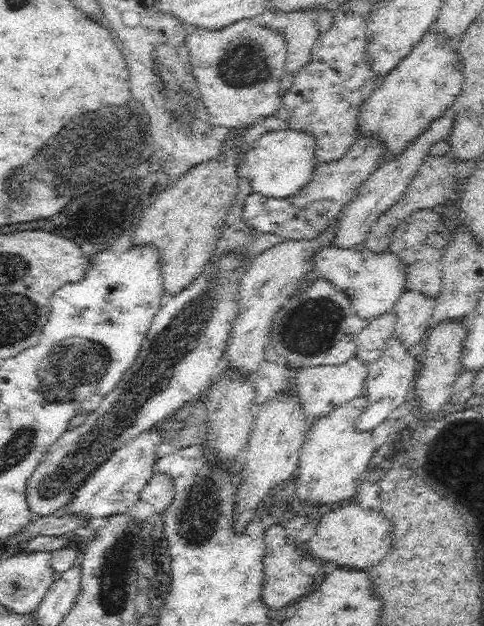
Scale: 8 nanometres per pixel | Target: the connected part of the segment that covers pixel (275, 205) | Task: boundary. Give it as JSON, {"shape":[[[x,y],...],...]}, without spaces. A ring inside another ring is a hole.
{"shape":[[[362,129],[358,138],[341,159],[321,161],[316,165],[313,181],[299,194],[288,198],[267,198],[252,191],[241,203],[239,218],[249,229],[273,233],[288,239],[313,239],[325,231],[342,215],[344,207],[352,202],[369,176],[388,155],[388,143],[379,131]]]}

